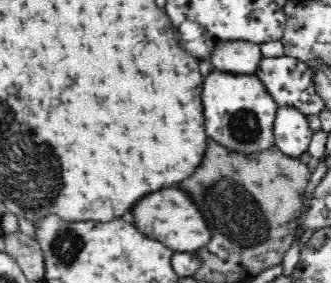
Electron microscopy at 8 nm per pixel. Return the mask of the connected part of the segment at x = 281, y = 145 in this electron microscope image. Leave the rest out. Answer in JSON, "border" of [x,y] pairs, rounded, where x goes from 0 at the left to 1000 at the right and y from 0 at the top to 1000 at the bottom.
{"border":[[[849,382],[840,396],[837,431],[831,431],[834,516],[882,562],[909,562],[934,530],[934,509],[949,466],[934,449],[927,410],[909,403],[891,382]]]}

